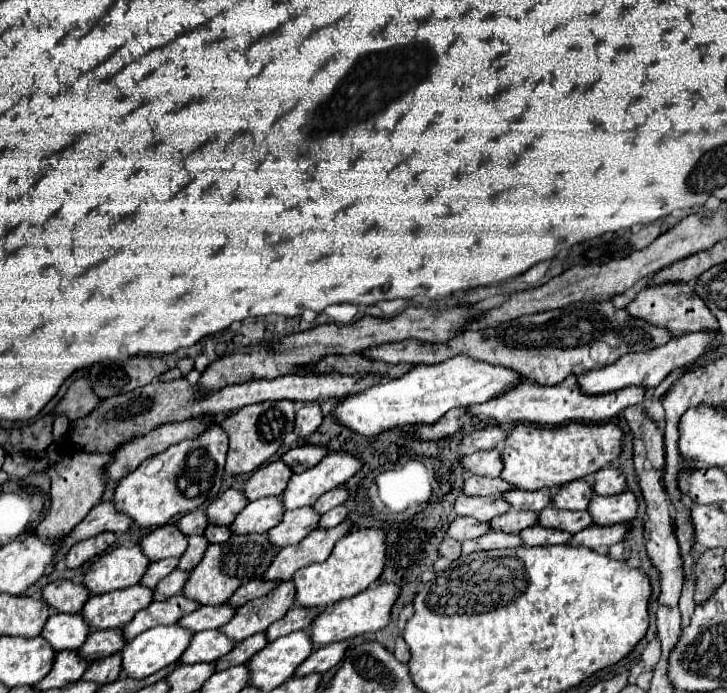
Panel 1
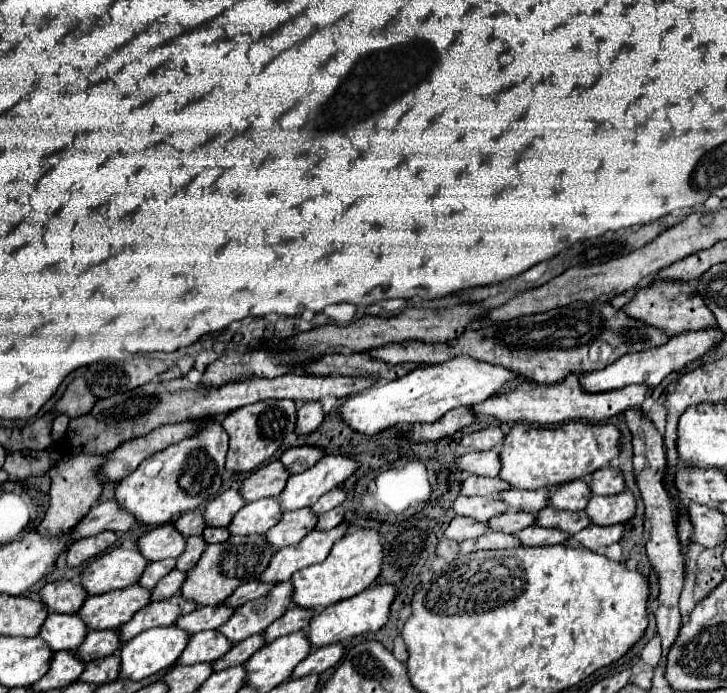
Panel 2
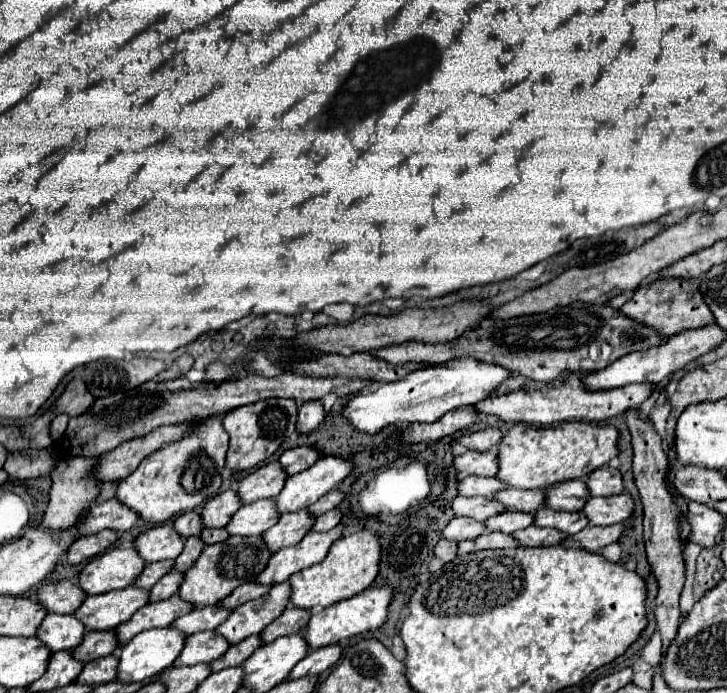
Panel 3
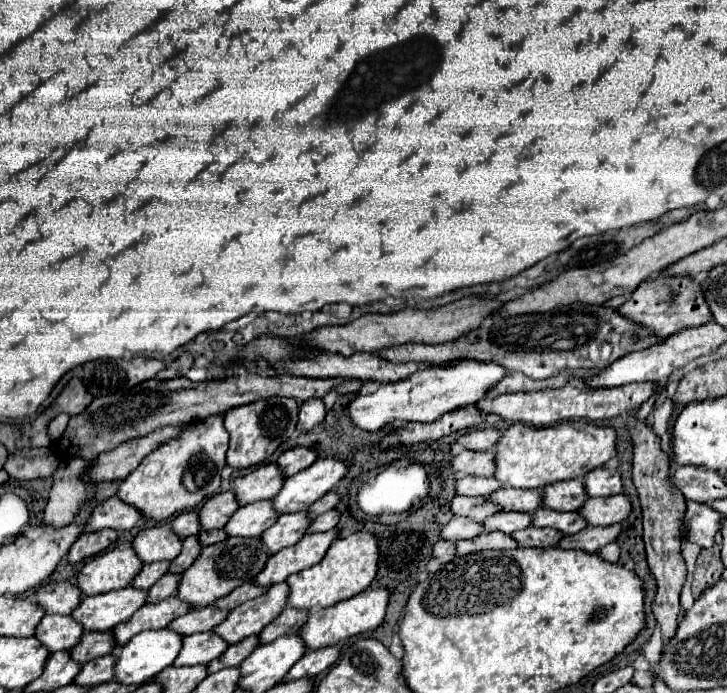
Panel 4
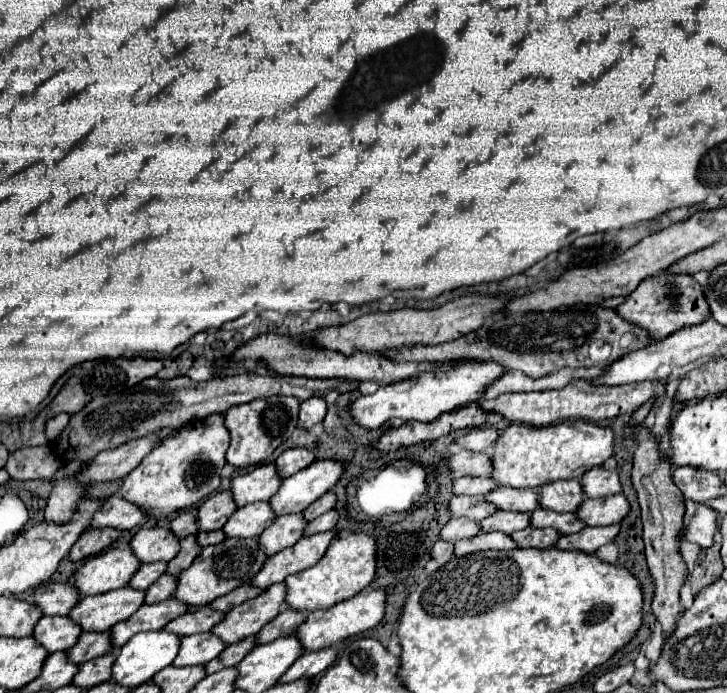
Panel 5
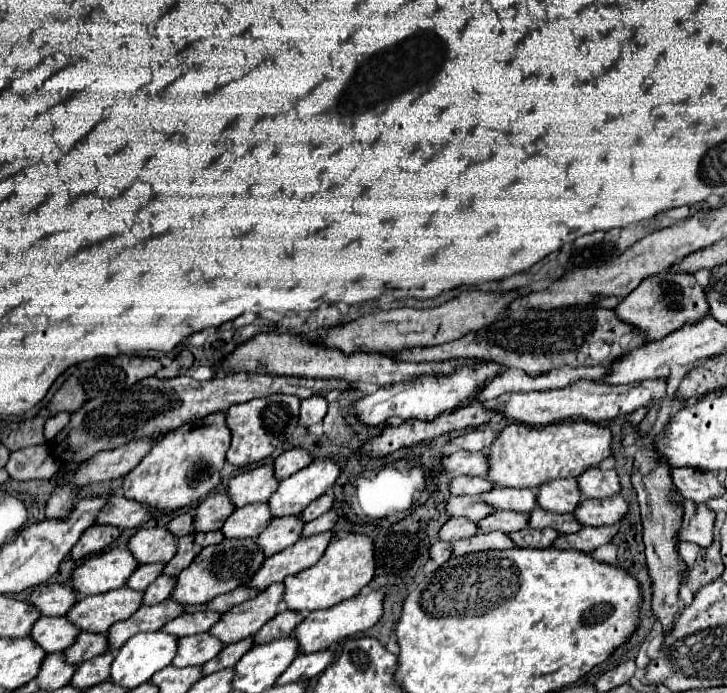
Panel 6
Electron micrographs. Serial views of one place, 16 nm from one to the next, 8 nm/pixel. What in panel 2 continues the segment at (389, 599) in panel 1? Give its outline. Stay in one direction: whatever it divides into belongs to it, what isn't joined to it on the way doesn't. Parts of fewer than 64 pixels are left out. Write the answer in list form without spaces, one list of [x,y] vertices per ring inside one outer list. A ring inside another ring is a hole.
[[[390,584],[370,586],[364,592],[352,596],[348,600],[340,600],[340,602],[332,604],[324,610],[314,612],[314,616],[312,616],[312,620],[306,628],[308,642],[312,644],[312,648],[320,648],[320,646],[328,646],[328,644],[348,640],[348,638],[364,634],[364,632],[380,630],[388,622],[388,608],[390,608],[394,596],[396,596],[396,588],[390,586]]]

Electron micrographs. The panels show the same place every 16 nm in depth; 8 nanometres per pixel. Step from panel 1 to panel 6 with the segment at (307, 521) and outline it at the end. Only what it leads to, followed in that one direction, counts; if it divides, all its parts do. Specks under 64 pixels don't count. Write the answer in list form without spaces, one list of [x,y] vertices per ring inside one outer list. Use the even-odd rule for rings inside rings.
[[[300,516],[274,518],[272,524],[268,524],[268,528],[256,538],[256,542],[260,544],[264,556],[268,558],[268,556],[288,548],[290,544],[298,542],[302,526],[304,526],[304,522],[300,520]]]

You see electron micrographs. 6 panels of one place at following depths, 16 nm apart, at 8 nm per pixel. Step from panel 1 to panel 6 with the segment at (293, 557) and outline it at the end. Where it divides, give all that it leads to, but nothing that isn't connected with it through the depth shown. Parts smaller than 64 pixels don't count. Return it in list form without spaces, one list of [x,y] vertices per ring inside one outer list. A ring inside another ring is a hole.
[[[330,532],[298,540],[296,544],[284,548],[282,552],[276,552],[274,556],[266,558],[264,566],[260,566],[256,576],[252,576],[252,580],[246,586],[254,590],[264,590],[274,582],[282,582],[290,574],[298,574],[300,570],[314,566],[324,554],[328,542],[330,542]]]

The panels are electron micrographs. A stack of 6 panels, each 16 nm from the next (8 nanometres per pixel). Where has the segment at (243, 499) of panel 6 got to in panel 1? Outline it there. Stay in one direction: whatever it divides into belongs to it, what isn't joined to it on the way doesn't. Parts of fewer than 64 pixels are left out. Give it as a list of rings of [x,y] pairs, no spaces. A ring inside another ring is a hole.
[[[280,460],[270,462],[266,466],[260,466],[256,472],[248,476],[248,480],[244,480],[242,494],[246,496],[248,502],[260,500],[266,496],[280,496],[290,476],[292,472],[290,468],[286,468],[286,464],[282,464]]]

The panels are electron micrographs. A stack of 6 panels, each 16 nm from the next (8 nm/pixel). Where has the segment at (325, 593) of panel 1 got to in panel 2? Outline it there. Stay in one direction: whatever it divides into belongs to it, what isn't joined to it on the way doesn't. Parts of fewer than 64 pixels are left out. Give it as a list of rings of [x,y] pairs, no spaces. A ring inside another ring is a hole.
[[[358,530],[354,534],[346,534],[332,546],[324,562],[302,568],[290,578],[294,586],[292,604],[300,608],[318,608],[318,606],[326,608],[340,600],[352,598],[358,592],[366,590],[376,580],[376,576],[380,574],[380,566],[382,566],[382,544],[378,532]]]

